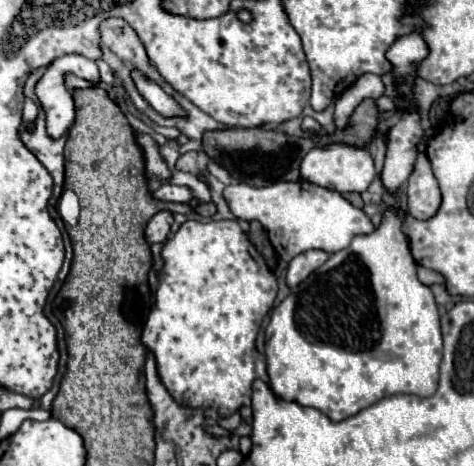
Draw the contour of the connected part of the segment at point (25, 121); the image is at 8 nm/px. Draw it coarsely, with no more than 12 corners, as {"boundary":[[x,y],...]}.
{"boundary":[[25,98],[22,109],[22,126],[33,124],[38,106]]}

